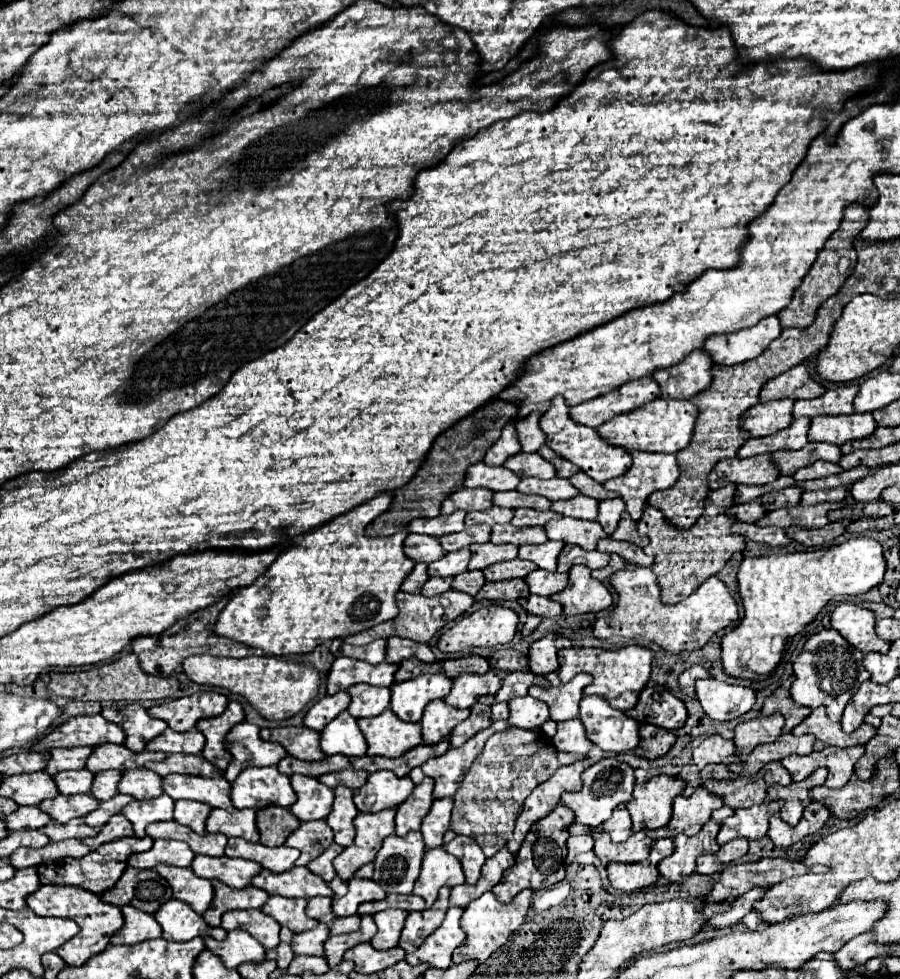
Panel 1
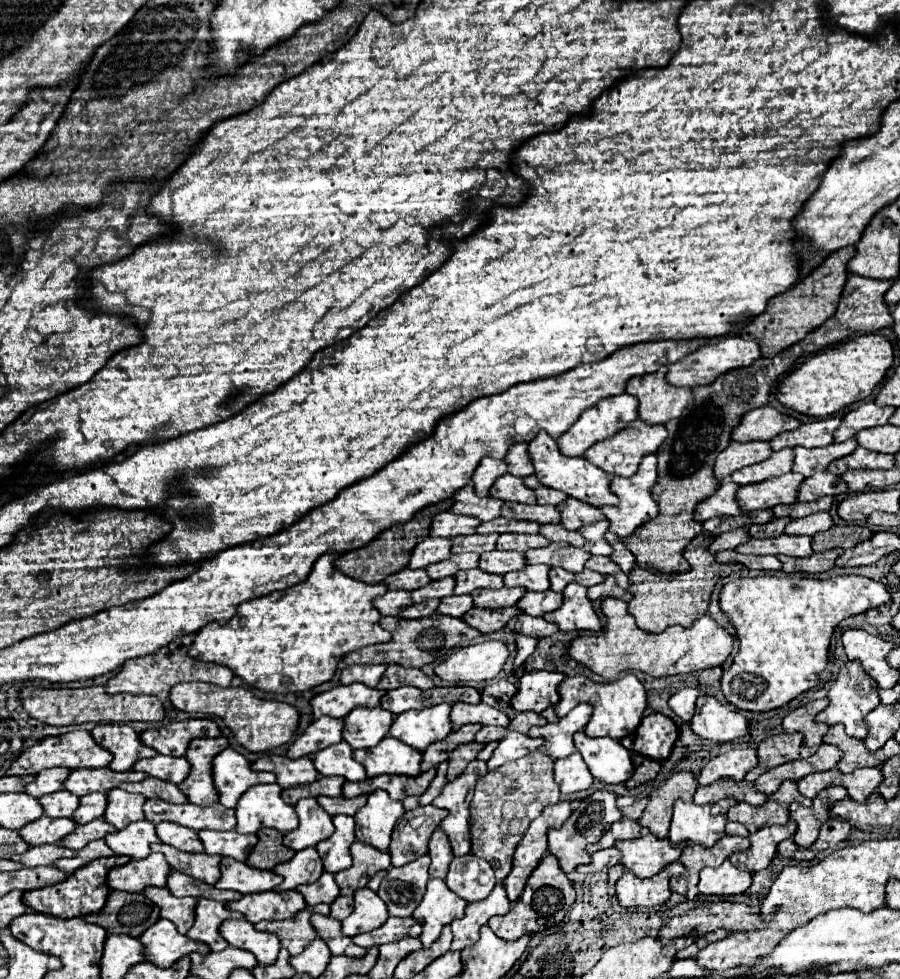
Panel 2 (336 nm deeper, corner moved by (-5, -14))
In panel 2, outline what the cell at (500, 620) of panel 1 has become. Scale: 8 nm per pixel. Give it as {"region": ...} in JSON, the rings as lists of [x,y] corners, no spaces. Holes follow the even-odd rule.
{"region":[[[489,640],[455,650],[435,668],[435,674],[447,682],[491,680],[501,672],[507,658],[509,648],[501,640]]]}

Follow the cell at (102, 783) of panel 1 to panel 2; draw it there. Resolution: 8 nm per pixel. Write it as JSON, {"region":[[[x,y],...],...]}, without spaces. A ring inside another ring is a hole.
{"region":[[[93,792],[93,794],[87,794],[81,798],[81,804],[73,818],[77,824],[87,824],[95,818],[101,818],[105,814],[105,808],[107,808],[107,794]]]}

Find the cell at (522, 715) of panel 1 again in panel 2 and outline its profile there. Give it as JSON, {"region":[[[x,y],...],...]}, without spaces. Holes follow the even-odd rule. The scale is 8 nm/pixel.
{"region":[[[509,732],[509,734],[499,742],[499,746],[495,748],[495,752],[493,752],[493,756],[489,758],[487,766],[489,766],[489,770],[495,770],[495,768],[499,768],[501,764],[505,764],[505,762],[509,762],[509,760],[527,756],[529,752],[537,750],[541,744],[543,744],[541,738],[531,738],[531,736],[521,734],[521,732]]]}

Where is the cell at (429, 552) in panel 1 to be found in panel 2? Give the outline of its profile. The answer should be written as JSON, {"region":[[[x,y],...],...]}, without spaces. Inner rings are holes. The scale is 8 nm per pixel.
{"region":[[[403,568],[399,572],[395,572],[393,576],[385,578],[385,584],[389,586],[389,590],[417,590],[425,584],[429,584],[431,578],[427,576],[425,570],[411,570],[411,568]]]}

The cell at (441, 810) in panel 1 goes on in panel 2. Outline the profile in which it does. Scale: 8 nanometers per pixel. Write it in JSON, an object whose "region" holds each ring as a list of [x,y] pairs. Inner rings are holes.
{"region":[[[437,828],[429,840],[429,856],[431,856],[429,876],[431,878],[445,878],[447,868],[453,860],[453,850],[451,850],[451,844],[441,828]]]}

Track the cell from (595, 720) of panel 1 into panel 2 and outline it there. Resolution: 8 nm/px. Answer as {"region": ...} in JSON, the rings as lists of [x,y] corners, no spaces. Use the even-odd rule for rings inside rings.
{"region":[[[583,730],[575,734],[575,748],[581,752],[591,774],[605,784],[621,784],[633,776],[631,754],[611,738],[591,738]]]}

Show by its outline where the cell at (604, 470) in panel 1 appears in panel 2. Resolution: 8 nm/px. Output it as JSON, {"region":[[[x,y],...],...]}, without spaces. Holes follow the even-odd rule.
{"region":[[[541,430],[537,434],[537,438],[533,438],[529,442],[529,456],[533,460],[535,474],[541,480],[541,484],[545,484],[549,488],[555,488],[555,490],[563,490],[567,496],[573,496],[573,498],[577,498],[581,502],[587,502],[591,506],[597,506],[597,508],[601,508],[605,504],[613,504],[613,506],[619,504],[619,498],[609,488],[609,484],[611,484],[609,474],[605,470],[597,468],[595,464],[591,464],[585,458],[569,458],[569,456],[563,456],[559,452],[557,442],[545,430]]]}

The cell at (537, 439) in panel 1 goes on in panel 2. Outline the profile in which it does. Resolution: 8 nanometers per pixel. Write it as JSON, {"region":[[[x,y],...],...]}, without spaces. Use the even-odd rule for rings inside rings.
{"region":[[[525,442],[513,444],[513,448],[509,448],[509,452],[505,456],[505,462],[509,464],[509,474],[513,474],[513,476],[529,476],[535,472]]]}

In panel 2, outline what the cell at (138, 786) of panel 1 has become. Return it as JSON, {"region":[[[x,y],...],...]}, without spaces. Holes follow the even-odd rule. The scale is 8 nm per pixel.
{"region":[[[113,788],[107,794],[107,810],[105,810],[105,820],[109,820],[109,824],[113,824],[117,830],[129,826],[131,822],[137,822],[141,818],[145,818],[143,814],[143,804],[145,804],[145,796],[141,794],[129,794],[121,788]]]}

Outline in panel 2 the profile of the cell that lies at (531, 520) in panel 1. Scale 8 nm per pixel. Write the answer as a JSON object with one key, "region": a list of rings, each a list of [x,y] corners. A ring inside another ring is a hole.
{"region":[[[501,534],[497,540],[499,550],[517,550],[517,552],[543,548],[545,544],[549,544],[549,540],[541,534]]]}

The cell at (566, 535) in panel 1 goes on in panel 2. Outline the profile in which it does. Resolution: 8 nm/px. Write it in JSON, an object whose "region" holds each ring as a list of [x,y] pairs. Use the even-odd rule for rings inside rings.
{"region":[[[551,542],[545,548],[533,548],[525,556],[527,564],[547,564],[551,568],[561,566],[569,572],[583,572],[585,562],[591,558],[591,554],[583,548],[575,548],[565,542]]]}

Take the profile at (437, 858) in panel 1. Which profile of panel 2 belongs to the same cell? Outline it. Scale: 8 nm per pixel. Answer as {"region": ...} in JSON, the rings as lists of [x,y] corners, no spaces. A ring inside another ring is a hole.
{"region":[[[431,878],[419,908],[413,912],[413,918],[423,924],[423,934],[419,936],[423,946],[431,946],[439,938],[445,924],[461,918],[465,906],[467,902],[451,892],[441,878]]]}

